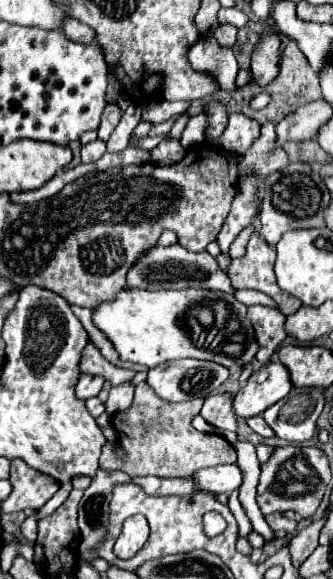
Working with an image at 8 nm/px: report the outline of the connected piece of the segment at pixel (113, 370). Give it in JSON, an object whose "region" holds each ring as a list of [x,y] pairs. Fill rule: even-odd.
{"region":[[[88,341],[88,347],[84,347],[84,351],[82,351],[80,369],[84,373],[90,373],[90,375],[100,375],[100,377],[108,379],[112,385],[118,385],[118,383],[124,383],[124,381],[131,381],[136,374],[135,371],[116,367],[110,361],[106,361],[102,357],[102,353],[98,351],[98,347],[92,341]]]}

